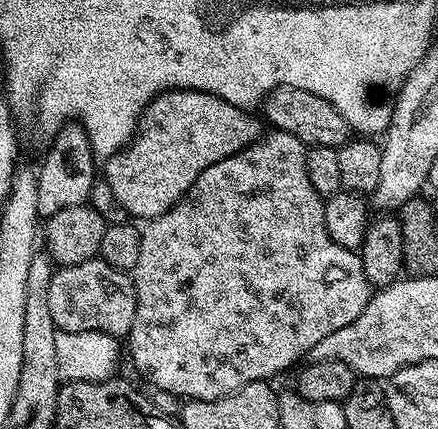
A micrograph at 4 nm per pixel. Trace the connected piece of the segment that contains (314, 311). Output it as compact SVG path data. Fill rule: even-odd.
M280 130L266 131L260 140L241 149L231 158L223 158L223 162L207 166L207 170L199 174L191 190L187 190L177 205L167 210L167 214L156 216L144 225L139 262L131 273L137 305L135 322L127 337L127 356L133 359L138 374L147 383L154 384L159 391L170 392L173 395L170 397L185 400L218 400L256 380L272 381L276 372L291 367L296 360L304 361L309 351L322 338L327 338L327 334L335 334L335 330L347 326L347 322L355 322L355 318L363 314L371 295L367 274L363 274L363 262L357 252L339 246L339 242L331 242L331 234L327 234L327 226L323 222L324 199L315 190L315 186L311 186L311 178L307 178L306 151L306 144L299 142L295 134Z

